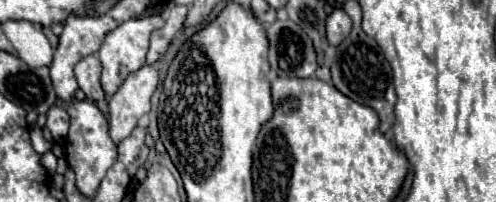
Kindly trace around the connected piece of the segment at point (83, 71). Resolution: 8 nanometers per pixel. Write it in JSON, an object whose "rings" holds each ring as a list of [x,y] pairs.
{"rings":[[[96,54],[92,56],[86,56],[82,58],[76,68],[74,68],[74,74],[76,74],[76,80],[78,80],[78,86],[84,90],[86,98],[96,102],[98,106],[104,106],[104,90],[100,88],[100,60]]]}

